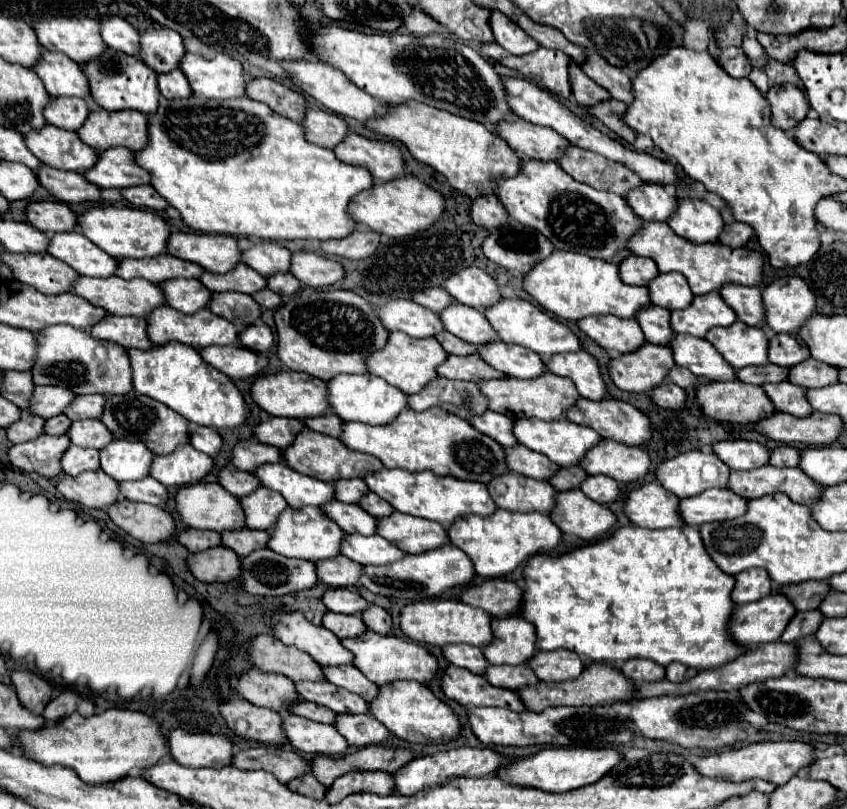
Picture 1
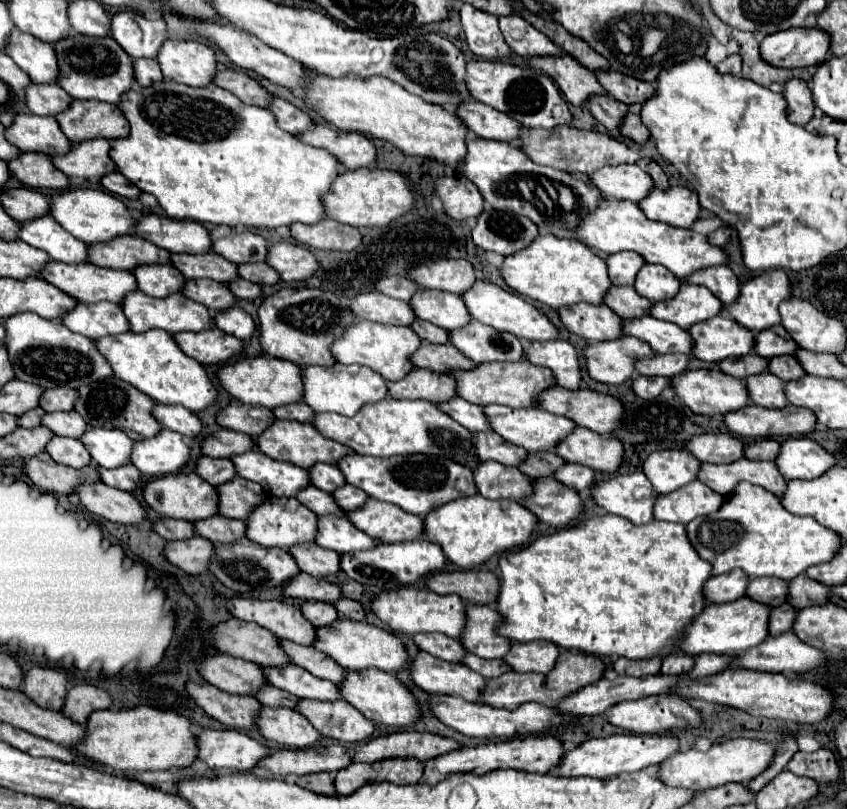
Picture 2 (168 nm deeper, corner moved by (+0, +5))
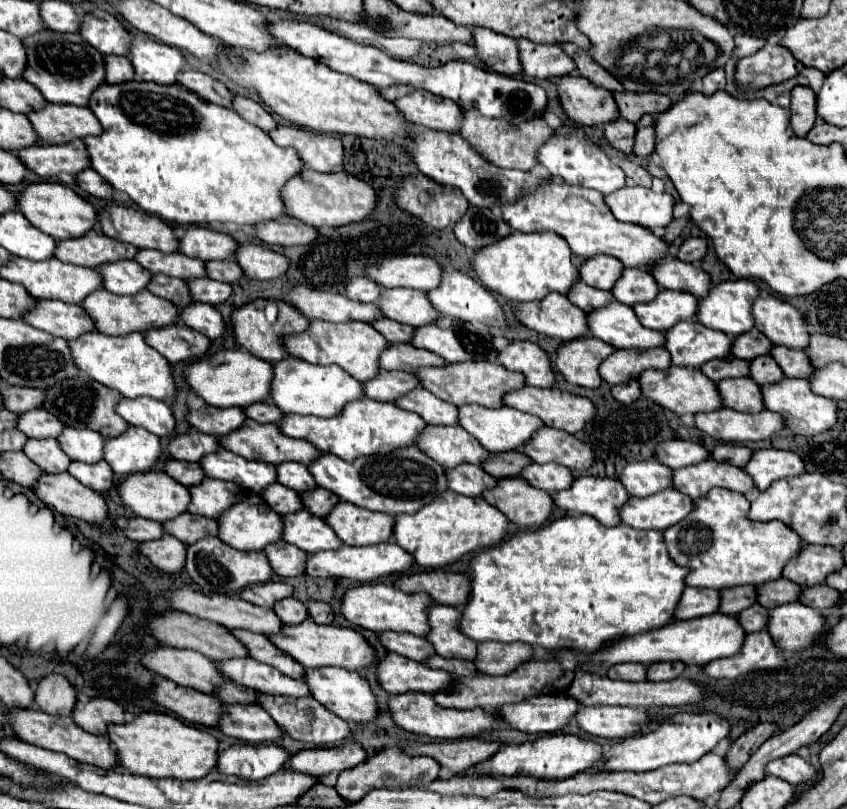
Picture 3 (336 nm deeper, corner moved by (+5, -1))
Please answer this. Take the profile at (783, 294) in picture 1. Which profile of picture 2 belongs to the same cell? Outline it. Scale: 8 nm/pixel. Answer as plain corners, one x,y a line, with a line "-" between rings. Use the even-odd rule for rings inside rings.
767,270
741,284
737,300
733,304
725,304
723,308
735,322
757,334
759,330
781,322
777,306
787,298
791,298
787,274
783,270

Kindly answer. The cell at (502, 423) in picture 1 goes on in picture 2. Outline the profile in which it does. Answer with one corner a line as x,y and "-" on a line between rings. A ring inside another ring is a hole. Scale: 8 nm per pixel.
451,398
449,402
441,402
437,404
437,408
445,414
449,414
453,420
457,420
461,426
465,426
471,432
479,432
479,430
491,430
489,422
485,418
485,414
481,414
481,406
471,404
463,398

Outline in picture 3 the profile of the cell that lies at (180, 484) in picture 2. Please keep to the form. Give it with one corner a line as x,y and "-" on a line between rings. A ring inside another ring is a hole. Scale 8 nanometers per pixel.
144,472
144,474
128,476
118,486
118,492
120,492
124,504
128,508
132,508
138,516
148,518
148,520
156,520
156,522
168,522
168,520
188,512
188,504
190,504
190,490
184,484
172,480
164,472

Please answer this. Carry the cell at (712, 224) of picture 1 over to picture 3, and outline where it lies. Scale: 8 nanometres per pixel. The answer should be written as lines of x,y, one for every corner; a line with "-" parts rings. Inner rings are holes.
626,186
606,196
606,204
618,220
644,228
666,228
674,220
674,198
668,192
656,194
650,188

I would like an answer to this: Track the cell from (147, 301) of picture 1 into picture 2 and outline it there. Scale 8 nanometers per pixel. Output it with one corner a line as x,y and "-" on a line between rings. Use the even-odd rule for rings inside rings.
49,262
43,266
41,274
39,274
43,280
51,282
53,286
57,286
61,292
69,294
71,298
79,300
79,302
101,302
101,300
107,300
107,302
115,302
119,304
121,298
131,292
131,290
137,290
137,282
133,278
131,272
121,272
121,270
111,270
111,268
99,268
99,266
93,266
93,264
87,264
87,262
81,262
77,266
69,266
65,262

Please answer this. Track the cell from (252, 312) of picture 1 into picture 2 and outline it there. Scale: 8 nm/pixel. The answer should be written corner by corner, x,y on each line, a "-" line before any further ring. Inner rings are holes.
185,280
185,290
183,294
199,304
203,304
207,310
225,310
235,306
235,296
229,294
229,288
225,284
219,284
215,280

